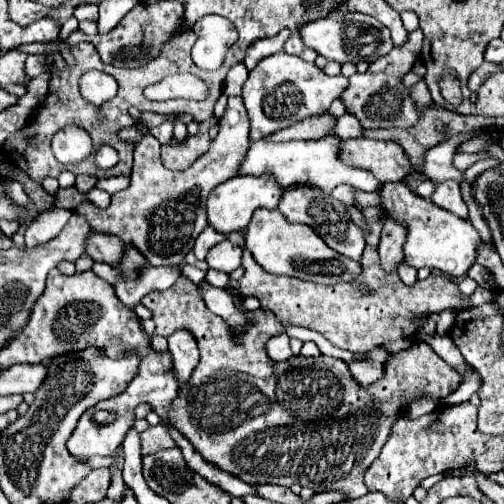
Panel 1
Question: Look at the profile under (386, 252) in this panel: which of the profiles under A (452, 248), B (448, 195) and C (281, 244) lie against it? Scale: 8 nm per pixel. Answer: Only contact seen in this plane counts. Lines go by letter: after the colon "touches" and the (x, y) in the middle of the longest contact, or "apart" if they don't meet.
A: touches (405, 235)
B: apart
C: apart

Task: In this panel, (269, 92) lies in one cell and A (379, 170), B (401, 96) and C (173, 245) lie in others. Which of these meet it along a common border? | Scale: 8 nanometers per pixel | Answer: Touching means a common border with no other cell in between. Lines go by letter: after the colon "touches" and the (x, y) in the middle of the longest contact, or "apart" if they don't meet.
A: apart
B: touches (346, 87)
C: touches (247, 116)

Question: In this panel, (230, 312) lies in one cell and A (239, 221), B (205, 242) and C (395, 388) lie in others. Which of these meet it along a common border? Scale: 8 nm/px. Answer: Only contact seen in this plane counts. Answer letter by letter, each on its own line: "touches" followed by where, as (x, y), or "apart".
A: apart
B: apart
C: touches (221, 316)

